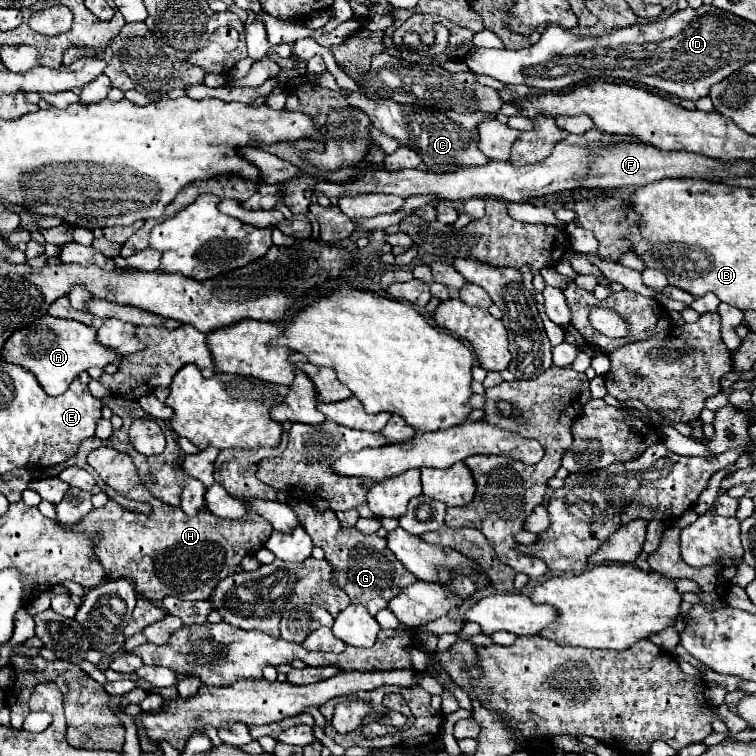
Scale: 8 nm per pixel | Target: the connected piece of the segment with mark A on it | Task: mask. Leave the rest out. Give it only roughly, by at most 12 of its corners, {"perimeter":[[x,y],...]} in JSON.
{"perimeter":[[43,316],[1,358],[49,396],[117,354],[75,320]]}

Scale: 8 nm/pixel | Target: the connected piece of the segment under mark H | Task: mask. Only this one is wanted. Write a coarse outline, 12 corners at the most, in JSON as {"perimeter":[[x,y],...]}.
{"perimeter":[[109,500],[65,528],[151,602],[207,600],[273,530]]}

